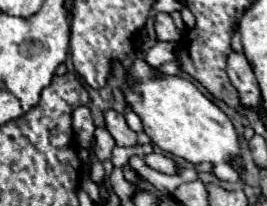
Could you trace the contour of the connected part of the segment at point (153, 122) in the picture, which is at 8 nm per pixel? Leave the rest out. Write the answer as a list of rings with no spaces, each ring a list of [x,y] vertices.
[[[148,20],[140,38],[136,62],[130,70],[130,80],[128,80],[130,88],[126,90],[126,102],[142,118],[144,132],[150,136],[154,146],[162,148],[164,152],[176,158],[184,158],[190,164],[202,164],[202,162],[212,164],[212,174],[218,180],[226,182],[240,180],[242,174],[238,166],[242,164],[242,158],[240,158],[240,140],[234,124],[190,80],[180,76],[154,78],[152,68],[144,62],[144,52],[154,44],[156,44],[154,24],[152,20]]]

